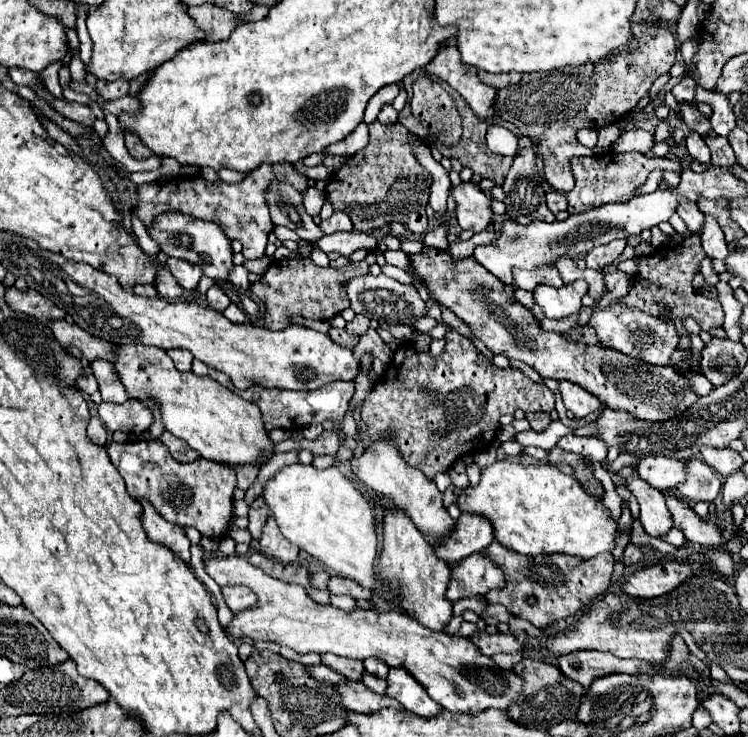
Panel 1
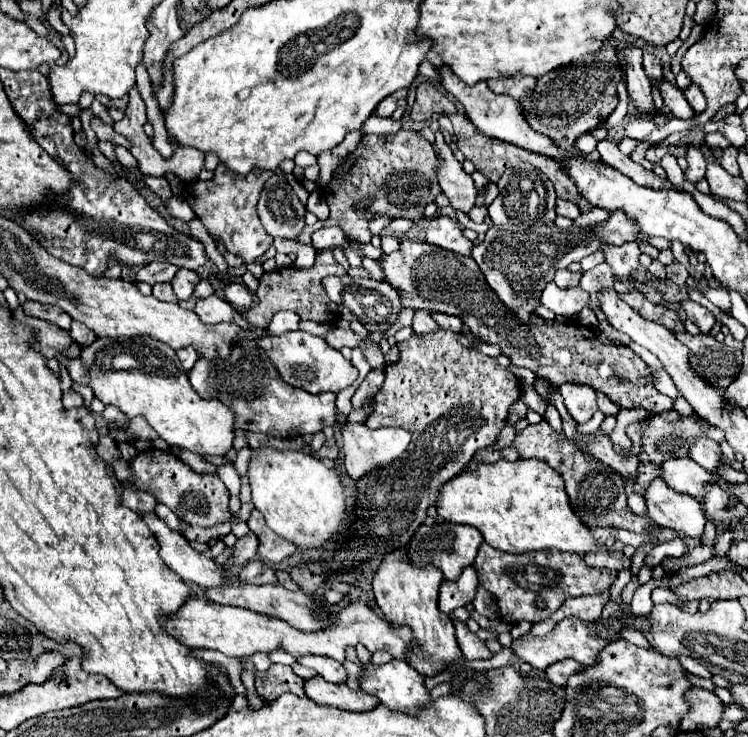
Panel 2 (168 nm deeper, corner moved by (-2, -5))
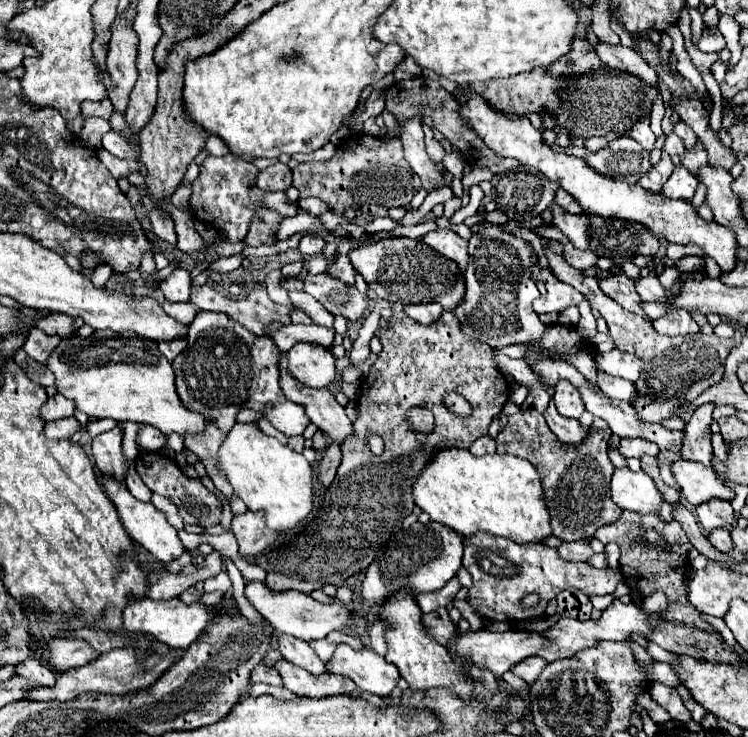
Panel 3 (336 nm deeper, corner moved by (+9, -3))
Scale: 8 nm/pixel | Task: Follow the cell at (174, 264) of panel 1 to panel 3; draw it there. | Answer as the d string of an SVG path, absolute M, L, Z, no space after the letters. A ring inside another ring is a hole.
M175 268L161 284L159 288L163 290L165 298L169 302L187 302L191 294L191 278L189 272L183 268Z

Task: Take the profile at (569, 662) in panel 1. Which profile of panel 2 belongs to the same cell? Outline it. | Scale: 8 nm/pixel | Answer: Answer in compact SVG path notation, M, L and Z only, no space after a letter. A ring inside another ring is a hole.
M560 660L546 668L546 678L556 686L564 686L564 680L568 680L568 676L572 676L572 672L578 672L580 668L584 666L576 664L576 660Z

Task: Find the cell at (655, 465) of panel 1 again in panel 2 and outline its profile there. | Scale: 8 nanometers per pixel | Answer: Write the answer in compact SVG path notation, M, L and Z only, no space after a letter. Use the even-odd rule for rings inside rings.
M688 456L668 460L662 464L662 480L674 488L676 492L704 498L706 496L706 484L716 484L718 476L706 468L700 468L694 460L688 460Z

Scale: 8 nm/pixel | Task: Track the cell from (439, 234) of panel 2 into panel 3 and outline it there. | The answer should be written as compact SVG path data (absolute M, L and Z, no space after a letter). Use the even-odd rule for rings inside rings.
M437 228L429 234L423 236L423 242L429 244L431 248L435 248L437 252L441 252L443 256L451 258L453 262L459 264L461 270L465 270L469 254L467 254L467 240L459 238L459 234L455 234L453 230L447 228Z

